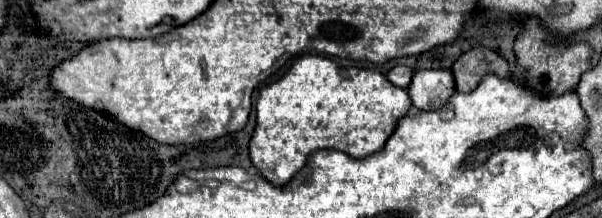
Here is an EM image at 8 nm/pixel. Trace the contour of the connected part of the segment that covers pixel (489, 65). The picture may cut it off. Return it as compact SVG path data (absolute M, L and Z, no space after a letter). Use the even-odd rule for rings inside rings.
M473 48L461 54L453 64L453 76L457 84L457 92L471 92L477 88L485 74L497 74L501 78L509 76L509 64L503 56L499 56L491 48Z

